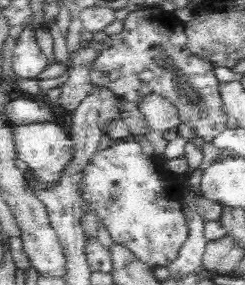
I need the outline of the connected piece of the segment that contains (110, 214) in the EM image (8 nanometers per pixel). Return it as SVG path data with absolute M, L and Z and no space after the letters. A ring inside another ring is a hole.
M133 137L98 150L101 151L90 157L86 177L79 178L80 201L88 203L82 211L94 214L110 233L112 242L126 247L142 263L152 269L169 266L190 235L181 200L184 184L162 159L142 153L141 145Z

